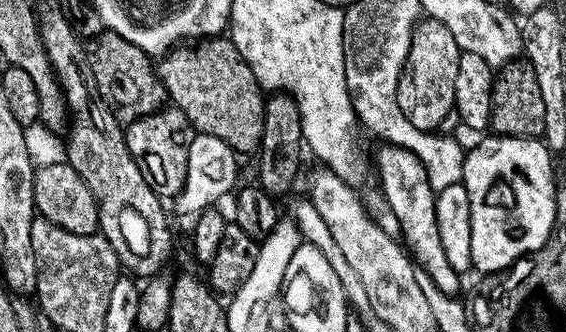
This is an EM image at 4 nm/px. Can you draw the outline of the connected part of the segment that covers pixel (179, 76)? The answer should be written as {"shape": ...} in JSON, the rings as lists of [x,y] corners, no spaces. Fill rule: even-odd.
{"shape":[[[212,36],[210,38],[198,39],[197,44],[179,44],[167,51],[166,55],[160,57],[157,62],[159,71],[159,79],[161,84],[167,89],[167,97],[170,105],[174,109],[185,112],[185,116],[191,122],[192,131],[208,134],[209,136],[217,136],[221,140],[225,140],[225,144],[229,144],[236,152],[236,155],[244,156],[243,154],[254,155],[258,151],[263,141],[263,104],[265,101],[264,87],[259,85],[259,79],[253,76],[253,72],[249,68],[249,64],[245,64],[245,60],[241,56],[241,52],[237,52],[237,48],[227,36]]]}

